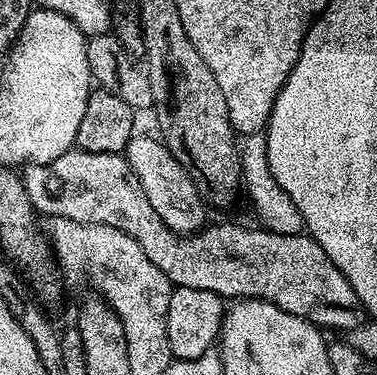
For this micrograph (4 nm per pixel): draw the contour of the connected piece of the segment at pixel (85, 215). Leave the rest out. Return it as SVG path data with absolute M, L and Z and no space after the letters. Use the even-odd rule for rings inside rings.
M71 149L71 150L69 150L69 151L65 151L65 153L64 153L64 154L63 154L63 155L61 155L61 156L60 156L60 157L56 157L56 158L55 158L55 159L54 159L54 160L53 160L53 161L51 161L51 163L47 163L47 164L45 164L45 163L36 163L36 164L33 164L33 165L30 165L30 166L27 166L27 167L26 167L26 168L25 168L25 171L24 171L24 174L23 174L23 175L22 175L22 184L24 184L24 185L25 185L25 186L26 186L26 192L27 192L27 193L28 193L28 197L29 197L29 198L30 198L30 200L31 200L31 201L32 201L32 205L33 205L33 206L34 206L34 210L35 210L35 212L38 212L38 213L43 213L43 212L42 212L42 211L47 211L47 213L48 213L48 214L47 214L47 216L50 216L50 217L53 217L53 218L55 218L55 219L71 219L71 220L72 220L72 221L76 221L76 222L77 222L77 223L99 223L99 224L100 224L100 225L112 225L112 229L120 229L120 230L121 230L121 231L123 231L123 232L124 232L124 233L128 233L128 237L132 237L132 238L133 238L133 239L134 239L134 240L135 240L135 241L136 241L136 245L140 245L140 249L144 249L144 253L148 253L148 261L152 261L152 265L156 265L156 269L160 269L160 273L164 273L164 277L168 277L168 278L169 278L169 279L170 279L170 281L171 281L171 284L173 284L173 286L174 286L174 287L187 287L187 288L188 288L188 289L208 289L208 290L209 290L209 291L211 291L211 292L212 292L212 293L216 293L216 294L217 294L217 295L220 295L220 296L222 296L222 298L223 298L223 300L226 300L226 301L237 301L237 300L239 300L239 299L263 299L263 301L265 301L265 303L271 303L271 304L272 304L272 305L276 305L276 306L277 306L277 307L279 307L279 308L280 308L280 309L284 309L284 310L285 310L285 311L287 311L287 312L288 312L288 313L292 313L292 314L293 314L293 315L295 315L295 316L296 316L296 317L300 317L300 318L301 318L301 319L309 319L309 320L311 320L311 321L316 321L316 323L317 323L317 326L318 326L318 327L319 327L319 328L322 328L322 329L327 329L327 328L326 328L326 327L336 327L336 326L338 326L338 325L340 325L340 326L342 326L342 327L344 327L344 326L346 326L346 325L347 325L347 323L348 323L348 324L349 324L349 325L348 325L348 326L347 326L347 327L349 327L349 328L352 328L352 329L353 329L353 328L355 328L355 327L357 327L357 326L359 326L359 323L360 323L360 319L357 319L357 317L356 317L356 316L354 316L354 315L350 315L350 314L352 314L352 313L353 313L353 311L354 311L354 310L355 310L355 311L356 311L356 312L357 312L357 311L358 311L358 310L359 310L359 307L360 307L360 304L359 304L359 302L358 302L358 298L357 298L357 297L356 297L356 293L355 293L355 292L354 292L354 290L353 290L353 289L352 289L352 285L348 285L348 281L347 281L347 280L346 280L346 278L345 278L345 277L344 277L344 273L340 273L340 269L336 269L336 265L332 265L332 257L328 257L328 253L324 253L324 249L320 249L320 245L319 245L319 244L318 244L318 242L317 242L317 241L316 241L316 240L315 240L315 239L311 239L311 238L310 238L310 236L309 236L309 235L307 235L307 234L305 234L305 233L299 233L299 234L279 234L279 233L278 233L278 231L276 231L276 230L265 230L265 229L259 229L259 228L258 228L258 227L257 227L257 226L254 226L254 227L255 227L255 228L254 228L254 227L241 227L241 225L240 225L240 224L238 224L238 223L214 223L214 222L211 222L211 223L210 223L210 224L209 224L209 225L207 225L207 226L205 226L205 227L203 227L203 228L202 228L202 230L200 230L200 231L195 231L195 232L194 232L194 234L192 234L192 235L178 235L178 234L176 234L176 232L174 232L174 231L173 231L173 230L172 230L172 229L170 229L170 228L169 228L169 227L168 227L168 225L164 225L164 221L160 221L160 217L159 217L159 216L158 216L158 214L157 214L157 213L156 213L156 209L152 209L152 201L148 201L148 197L147 197L147 196L146 196L146 194L145 194L145 193L144 193L144 189L143 189L143 188L142 188L142 186L141 186L141 185L140 185L140 181L139 181L139 180L138 180L138 178L137 178L137 177L136 177L136 173L135 173L135 172L134 172L134 171L133 171L133 170L132 170L132 169L131 169L131 168L130 168L130 162L129 162L129 161L127 161L127 159L125 159L125 157L123 157L123 156L122 156L122 155L121 155L121 154L110 154L110 153L108 153L108 152L102 152L102 153L92 153L92 152L86 152L86 151L82 151L82 150L79 150L79 149ZM330 311L343 311L343 313L344 313L344 314L346 314L346 315L350 315L350 316L348 316L348 317L346 317L346 316L344 316L344 315L342 315L342 316L340 316L340 315L330 315Z

